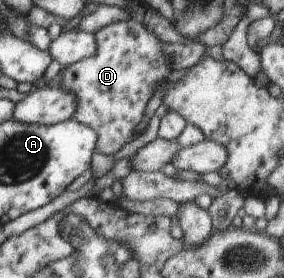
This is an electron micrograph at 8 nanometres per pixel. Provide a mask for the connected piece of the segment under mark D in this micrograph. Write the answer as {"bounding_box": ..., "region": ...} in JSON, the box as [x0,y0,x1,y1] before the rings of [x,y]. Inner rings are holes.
{"bounding_box":[59,20,171,156],"region":[[[119,20],[101,30],[94,32],[97,40],[95,54],[79,60],[75,64],[64,67],[59,87],[73,92],[77,96],[77,112],[73,119],[87,124],[97,132],[96,152],[111,156],[117,154],[125,144],[129,144],[137,136],[137,126],[145,118],[145,104],[151,98],[157,84],[161,84],[163,76],[171,72],[167,58],[163,54],[163,44],[157,36],[153,36],[147,28],[143,28],[140,20]]]}

